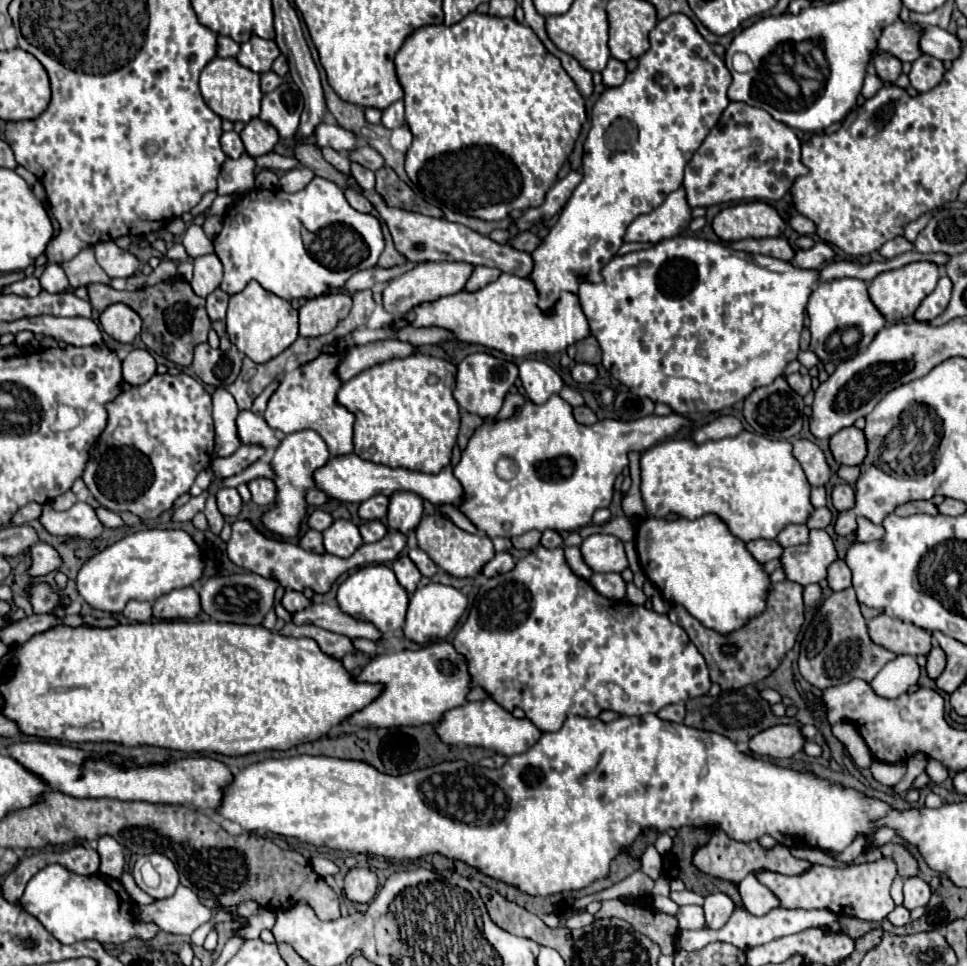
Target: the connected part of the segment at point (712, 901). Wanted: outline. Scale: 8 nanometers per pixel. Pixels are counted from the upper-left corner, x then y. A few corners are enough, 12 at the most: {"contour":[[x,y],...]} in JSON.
{"contour":[[722,892],[706,896],[706,926],[728,922],[736,908]]}

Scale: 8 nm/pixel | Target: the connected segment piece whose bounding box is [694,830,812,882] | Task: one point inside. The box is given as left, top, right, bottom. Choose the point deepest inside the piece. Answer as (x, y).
(722, 858)

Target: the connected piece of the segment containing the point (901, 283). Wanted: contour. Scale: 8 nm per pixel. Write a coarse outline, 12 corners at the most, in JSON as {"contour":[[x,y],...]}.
{"contour":[[914,262],[878,274],[868,294],[888,324],[914,316],[940,268]]}

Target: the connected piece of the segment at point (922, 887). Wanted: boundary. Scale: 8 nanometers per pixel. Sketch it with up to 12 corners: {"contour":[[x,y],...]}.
{"contour":[[922,876],[904,880],[904,906],[914,910],[930,900]]}

